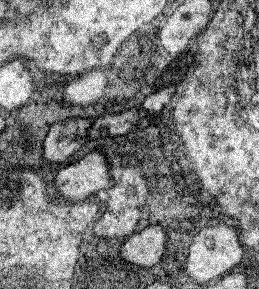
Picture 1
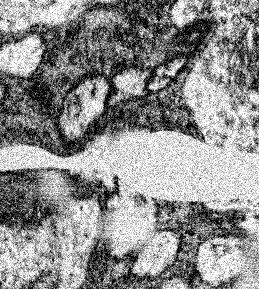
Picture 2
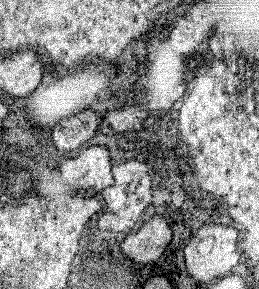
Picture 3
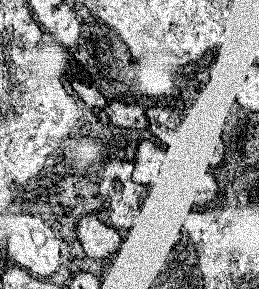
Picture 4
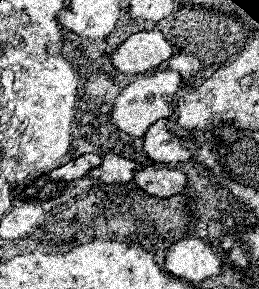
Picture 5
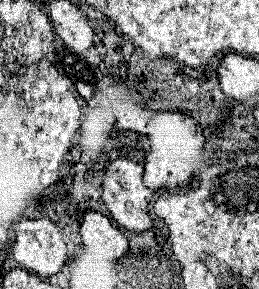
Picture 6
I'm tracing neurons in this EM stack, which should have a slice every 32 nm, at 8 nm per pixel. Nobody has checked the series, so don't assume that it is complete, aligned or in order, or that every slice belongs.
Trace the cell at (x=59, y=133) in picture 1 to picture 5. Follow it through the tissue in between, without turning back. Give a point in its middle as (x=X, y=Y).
(x=162, y=183)

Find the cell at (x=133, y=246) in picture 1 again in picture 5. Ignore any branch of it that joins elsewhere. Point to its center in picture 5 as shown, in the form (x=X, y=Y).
(x=143, y=51)

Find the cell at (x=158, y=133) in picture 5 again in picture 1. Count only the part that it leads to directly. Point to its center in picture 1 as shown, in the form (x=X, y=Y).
(x=76, y=182)

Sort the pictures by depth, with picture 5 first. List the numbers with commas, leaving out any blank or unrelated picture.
5, 2, 6, 3, 4, 1

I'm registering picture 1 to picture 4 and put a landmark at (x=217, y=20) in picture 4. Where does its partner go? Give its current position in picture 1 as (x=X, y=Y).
(x=25, y=28)

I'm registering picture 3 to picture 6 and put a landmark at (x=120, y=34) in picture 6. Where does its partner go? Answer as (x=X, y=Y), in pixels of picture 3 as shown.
(x=144, y=35)

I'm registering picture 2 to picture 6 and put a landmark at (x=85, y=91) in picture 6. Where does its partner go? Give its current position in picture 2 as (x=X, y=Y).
(x=174, y=66)

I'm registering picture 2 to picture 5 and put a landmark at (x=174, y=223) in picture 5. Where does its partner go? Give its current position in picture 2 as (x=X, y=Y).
(x=55, y=70)

